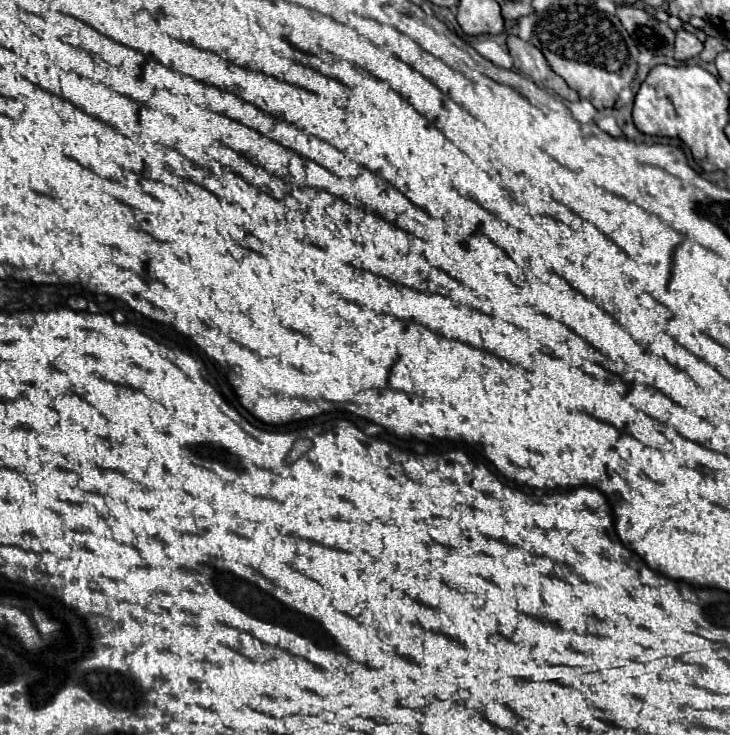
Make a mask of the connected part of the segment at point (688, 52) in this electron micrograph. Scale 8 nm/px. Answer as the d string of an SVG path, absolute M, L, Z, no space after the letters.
M680 28L676 32L676 46L674 46L674 58L676 60L684 62L684 60L690 60L690 58L698 58L702 48L704 48L702 42L694 34L686 32L684 28Z

